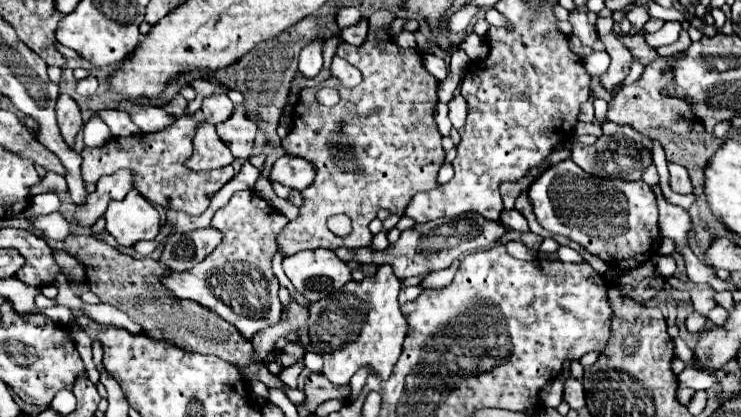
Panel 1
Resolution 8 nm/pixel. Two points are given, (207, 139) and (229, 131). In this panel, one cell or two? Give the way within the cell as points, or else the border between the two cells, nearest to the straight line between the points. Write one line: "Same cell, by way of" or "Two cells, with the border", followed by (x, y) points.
Two cells, with the border (215, 124), (217, 134), (228, 146), (235, 159)

